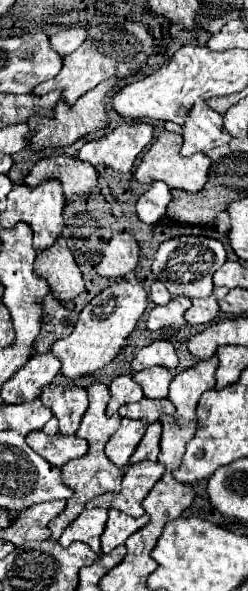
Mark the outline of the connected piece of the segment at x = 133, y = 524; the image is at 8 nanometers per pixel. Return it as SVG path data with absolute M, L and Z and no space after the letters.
M110 508L108 510L108 524L102 534L102 552L108 554L116 546L122 546L126 542L126 538L130 534L134 534L136 530L140 530L142 526L146 526L148 520L150 520L148 514L144 514L140 518L132 518L132 516L126 516L126 514Z

